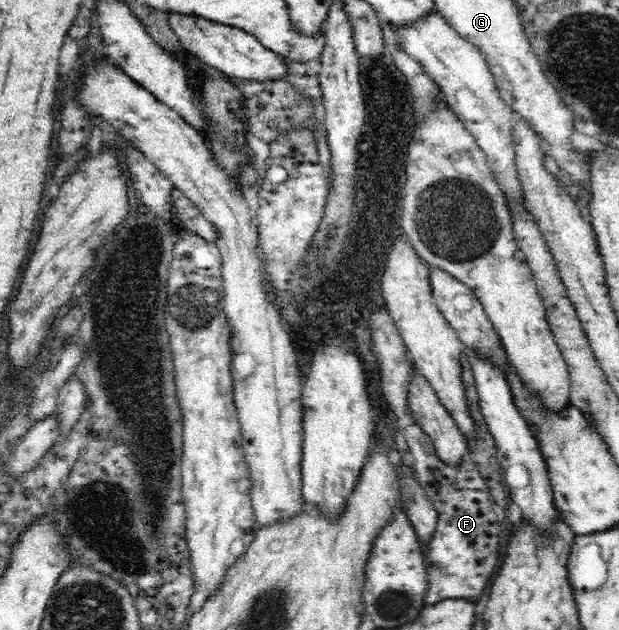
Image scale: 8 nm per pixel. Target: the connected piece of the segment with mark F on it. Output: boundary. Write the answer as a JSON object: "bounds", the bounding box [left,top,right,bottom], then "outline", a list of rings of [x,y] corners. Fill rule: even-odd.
{"bounds":[398,418,498,602],"outline":[[[404,418],[404,422],[408,426],[398,430],[407,443],[415,479],[438,513],[437,532],[424,549],[429,582],[426,602],[477,598],[498,566],[498,518],[492,510],[494,501],[490,489],[468,455],[457,465],[448,465],[436,455],[430,437],[413,418]]]}

